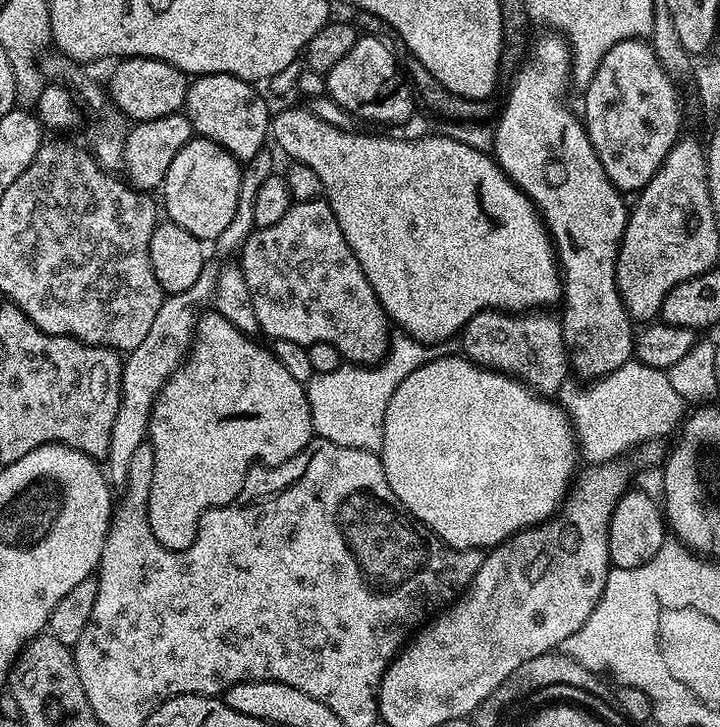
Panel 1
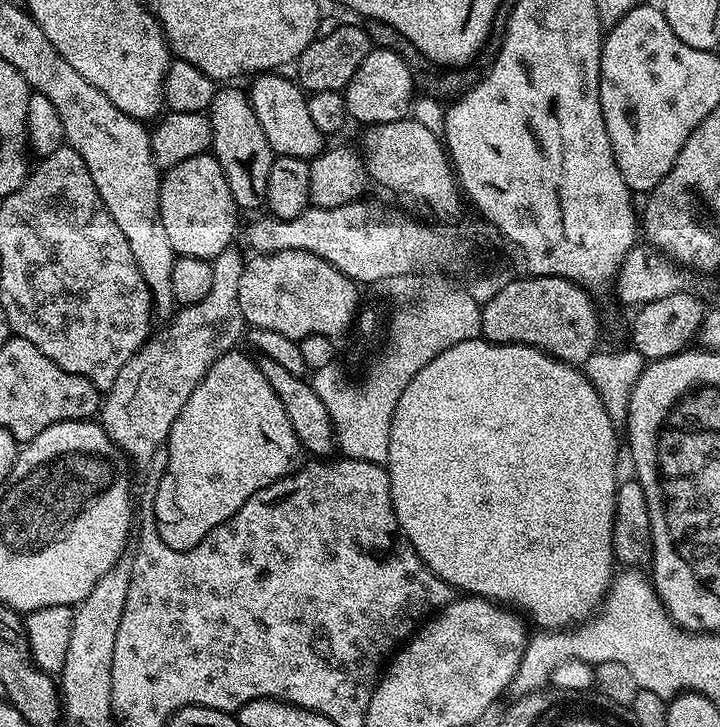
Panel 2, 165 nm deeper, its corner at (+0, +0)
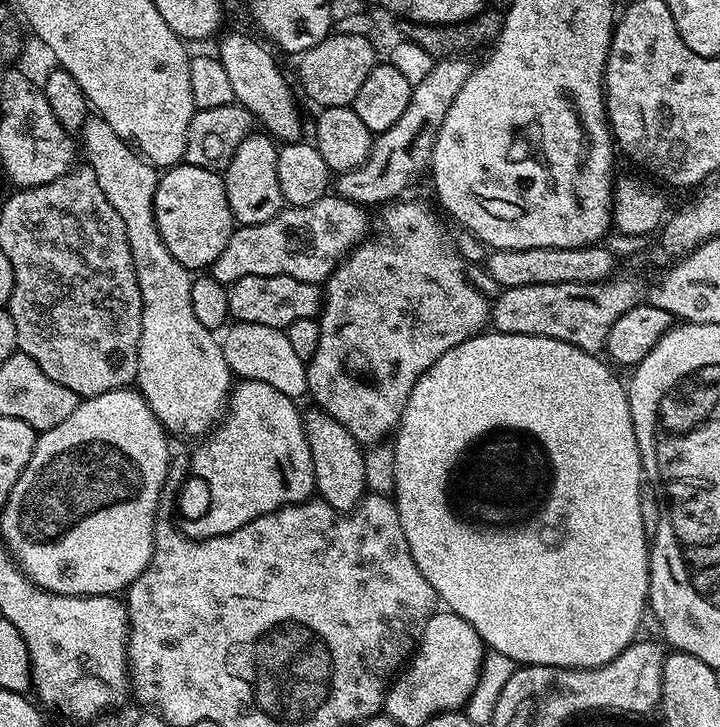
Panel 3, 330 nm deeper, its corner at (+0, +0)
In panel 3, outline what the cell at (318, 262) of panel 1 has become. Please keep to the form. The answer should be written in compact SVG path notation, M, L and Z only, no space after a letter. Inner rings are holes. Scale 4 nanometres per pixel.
M247 276L228 288L228 314L236 322L258 322L258 326L286 330L298 318L316 316L321 307L322 292L317 285L289 276Z

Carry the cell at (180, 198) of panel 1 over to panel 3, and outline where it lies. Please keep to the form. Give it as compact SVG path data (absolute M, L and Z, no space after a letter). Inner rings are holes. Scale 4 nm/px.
M179 163L157 179L154 218L166 250L189 270L208 270L226 250L234 231L230 202L226 202L224 177L219 171Z

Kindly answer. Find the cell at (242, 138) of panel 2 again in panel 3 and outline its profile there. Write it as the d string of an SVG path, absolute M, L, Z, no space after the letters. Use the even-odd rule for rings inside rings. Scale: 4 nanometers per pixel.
M253 134L244 139L242 146L238 146L234 158L230 158L228 167L223 169L226 202L230 202L232 218L237 225L270 222L270 218L277 216L281 208L285 207L276 177L277 151L277 145L271 136Z

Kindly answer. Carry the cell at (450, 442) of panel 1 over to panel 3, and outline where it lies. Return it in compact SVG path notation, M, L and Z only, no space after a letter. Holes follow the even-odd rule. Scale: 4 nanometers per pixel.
M485 330L478 336L471 336L466 342L454 346L454 350L446 350L422 378L414 386L414 390L408 395L408 401L404 407L404 413L394 433L394 470L396 471L396 491L394 499L396 509L402 522L402 530L406 534L406 542L410 546L410 554L414 554L414 562L418 570L422 570L422 578L434 586L439 603L447 611L458 614L478 630L485 645L491 651L498 654L506 654L506 658L515 660L517 665L537 664L538 666L550 666L551 668L600 668L603 664L609 664L622 650L633 647L636 631L640 628L640 619L646 616L648 604L648 558L650 555L650 536L642 526L642 514L640 513L640 490L642 487L642 469L640 467L640 451L634 434L634 422L630 414L630 402L628 401L627 387L611 372L599 355L578 350L578 346L570 346L566 342L558 342L558 338L542 338L541 336L527 336L526 334L506 334L495 330Z

